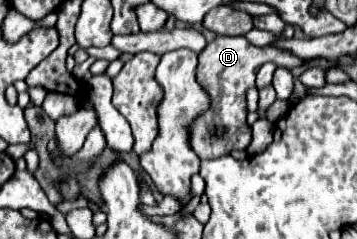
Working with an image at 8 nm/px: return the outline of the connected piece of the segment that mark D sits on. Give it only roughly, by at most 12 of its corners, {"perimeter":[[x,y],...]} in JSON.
{"perimeter":[[216,37],[198,55],[210,113],[192,149],[216,159],[250,145],[246,89],[268,61],[306,61],[246,37]]}

